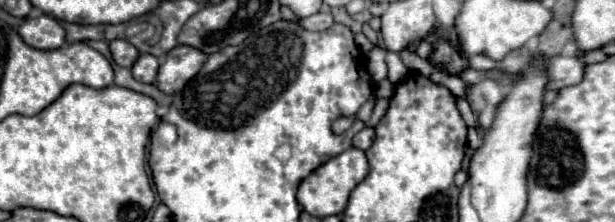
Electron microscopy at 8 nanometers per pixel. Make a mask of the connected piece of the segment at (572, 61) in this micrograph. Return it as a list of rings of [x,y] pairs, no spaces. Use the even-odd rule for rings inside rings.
[[[554,56],[548,64],[548,90],[560,90],[572,84],[580,84],[584,78],[584,68],[586,62],[574,58],[566,58],[566,56]]]

